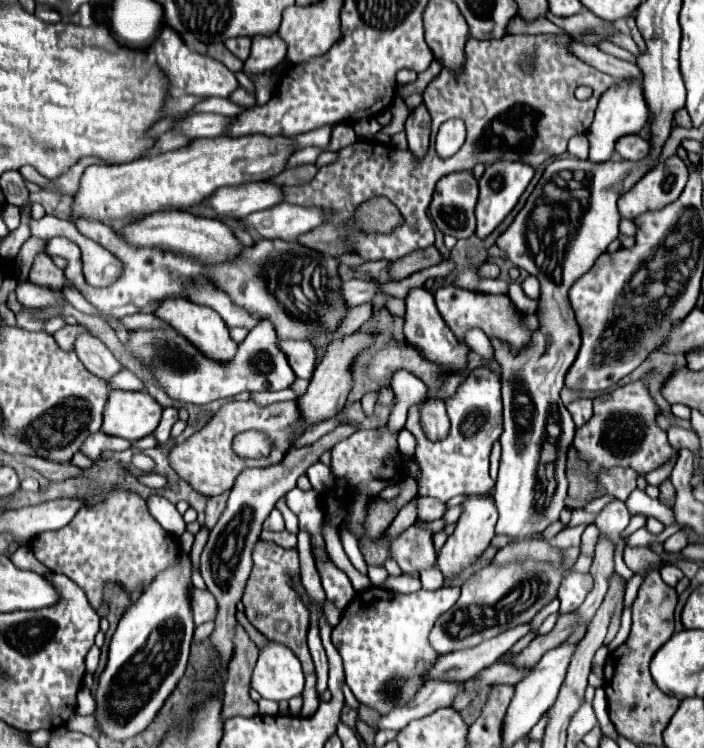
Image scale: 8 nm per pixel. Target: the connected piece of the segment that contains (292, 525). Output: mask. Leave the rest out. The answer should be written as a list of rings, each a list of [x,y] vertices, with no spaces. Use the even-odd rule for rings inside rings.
[[[284,498],[282,500],[278,500],[278,504],[276,504],[276,508],[280,508],[282,510],[282,516],[284,516],[284,520],[286,520],[286,530],[288,532],[292,532],[292,534],[298,534],[298,518],[290,512],[290,508],[288,506],[284,506]]]

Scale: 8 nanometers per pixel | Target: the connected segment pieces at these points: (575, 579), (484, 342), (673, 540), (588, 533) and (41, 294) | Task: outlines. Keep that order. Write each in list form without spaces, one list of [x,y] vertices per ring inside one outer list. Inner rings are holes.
[[[570,574],[558,590],[560,614],[574,612],[584,602],[584,598],[588,596],[590,590],[592,590],[592,576],[590,574]]]
[[[479,328],[470,329],[465,336],[465,342],[471,351],[479,354],[483,360],[494,360],[494,349],[488,337]]]
[[[676,532],[674,536],[670,536],[666,542],[664,542],[664,550],[666,552],[680,552],[684,546],[686,546],[686,536],[682,532]]]
[[[590,524],[590,526],[584,530],[584,534],[582,534],[582,552],[584,552],[584,554],[594,554],[599,535],[600,531],[596,528],[596,524]]]
[[[24,282],[16,288],[16,296],[18,296],[18,302],[22,306],[30,306],[30,308],[44,308],[44,306],[54,306],[62,294],[54,294],[50,292],[48,288],[40,288],[32,282]]]

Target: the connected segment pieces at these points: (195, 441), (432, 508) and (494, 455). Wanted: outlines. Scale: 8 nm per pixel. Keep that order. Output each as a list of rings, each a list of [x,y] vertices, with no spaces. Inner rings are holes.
[[[252,400],[228,402],[212,416],[212,420],[200,432],[196,432],[184,444],[178,444],[170,452],[170,466],[178,472],[178,476],[182,476],[188,484],[192,484],[192,488],[198,490],[200,494],[218,496],[234,486],[234,482],[242,470],[266,468],[266,466],[282,462],[284,454],[288,452],[288,448],[292,444],[292,442],[288,442],[288,436],[292,434],[292,428],[296,426],[298,418],[300,418],[300,414],[296,410],[296,402],[276,402],[276,404],[268,404],[268,406],[260,406]],[[246,430],[258,430],[270,438],[272,450],[268,456],[244,458],[234,452],[234,448],[232,448],[234,436],[238,436],[240,432],[246,432]]]
[[[418,498],[416,500],[417,518],[422,521],[430,522],[442,518],[446,506],[438,502],[436,498]]]
[[[499,441],[493,444],[491,454],[490,454],[490,476],[496,481],[498,475],[498,468],[501,456],[501,445]]]

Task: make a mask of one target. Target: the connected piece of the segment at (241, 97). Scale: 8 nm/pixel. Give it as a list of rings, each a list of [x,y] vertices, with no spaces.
[[[244,88],[234,90],[234,92],[230,94],[230,100],[232,100],[234,104],[242,106],[242,108],[248,108],[248,106],[254,106],[254,104],[256,104],[256,102],[254,102],[254,96],[252,96],[252,94],[248,94]]]

